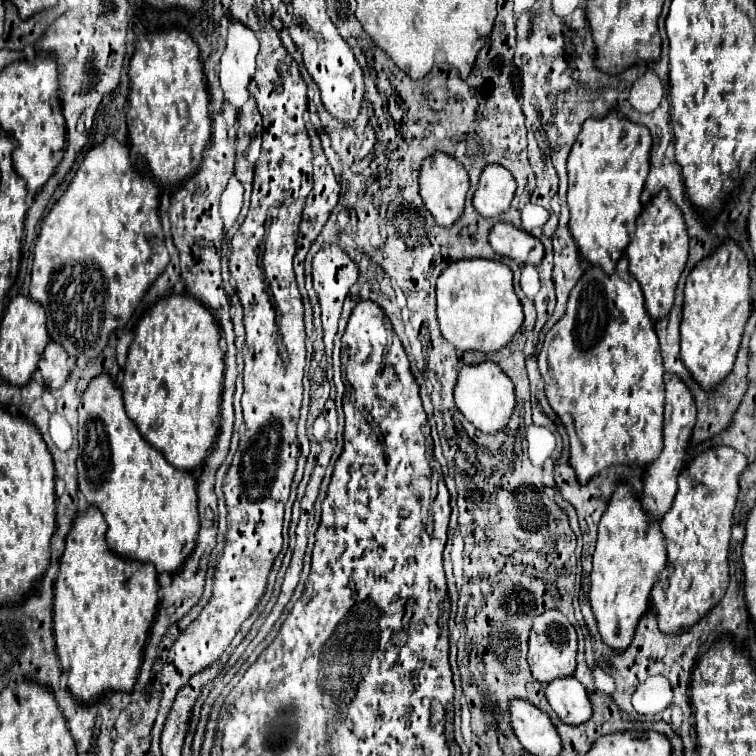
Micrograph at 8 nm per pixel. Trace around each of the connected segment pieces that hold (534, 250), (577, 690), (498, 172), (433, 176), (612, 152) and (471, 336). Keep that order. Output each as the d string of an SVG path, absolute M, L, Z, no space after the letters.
M497 222L489 232L489 242L497 256L509 258L519 266L525 266L525 264L537 266L545 258L543 244L535 236L523 230L517 230L511 224Z
M575 678L553 680L545 688L545 696L563 724L579 726L585 724L593 714L589 694Z
M487 166L479 178L479 188L473 196L473 206L483 218L499 220L511 208L515 196L515 178L503 166Z
M443 154L433 156L431 160L423 162L419 184L421 184L423 204L433 214L437 226L451 228L453 224L457 224L459 218L463 216L465 198L467 198L467 190L469 190L469 176L467 176L465 168L461 164L455 164L455 160L451 160L449 156L443 156Z
M611 110L605 118L587 118L583 122L581 134L577 136L575 146L567 158L567 174L569 174L569 190L567 204L571 210L569 228L579 246L583 258L591 264L599 264L605 272L613 272L617 260L625 254L627 244L635 232L635 220L639 218L641 192L649 174L649 152L651 152L651 134L645 126L639 126L627 118L623 118L617 110Z
M471 258L451 264L437 280L437 320L441 334L461 352L497 352L505 348L523 326L523 308L513 290L507 266Z

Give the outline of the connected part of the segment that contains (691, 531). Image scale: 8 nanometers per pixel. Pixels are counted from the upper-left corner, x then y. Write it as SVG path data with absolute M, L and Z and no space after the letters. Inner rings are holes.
M713 446L698 454L679 474L679 490L661 520L661 530L667 540L667 566L657 578L651 602L655 612L659 612L659 628L663 632L679 632L679 628L689 628L695 620L701 620L725 594L729 584L729 540L731 540L731 526L733 526L733 512L739 496L739 478L747 470L747 460L743 454L735 452L729 446Z

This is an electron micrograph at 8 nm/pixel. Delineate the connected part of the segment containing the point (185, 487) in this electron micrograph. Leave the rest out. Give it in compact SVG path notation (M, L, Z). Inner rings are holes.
M109 374L95 376L81 396L81 404L77 408L77 442L79 490L83 492L85 500L89 504L95 504L105 516L105 522L109 526L107 542L111 544L111 550L135 560L149 560L151 564L155 564L157 572L177 572L177 568L181 568L181 564L193 552L199 532L195 476L187 470L183 472L167 464L163 454L151 448L147 440L143 440L135 424L125 414L121 388Z

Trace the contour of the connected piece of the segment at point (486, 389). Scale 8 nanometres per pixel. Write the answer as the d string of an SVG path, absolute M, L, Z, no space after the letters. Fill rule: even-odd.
M483 362L477 366L463 368L455 386L455 402L459 412L483 434L497 434L509 426L509 420L515 412L515 388L507 374L493 362Z

